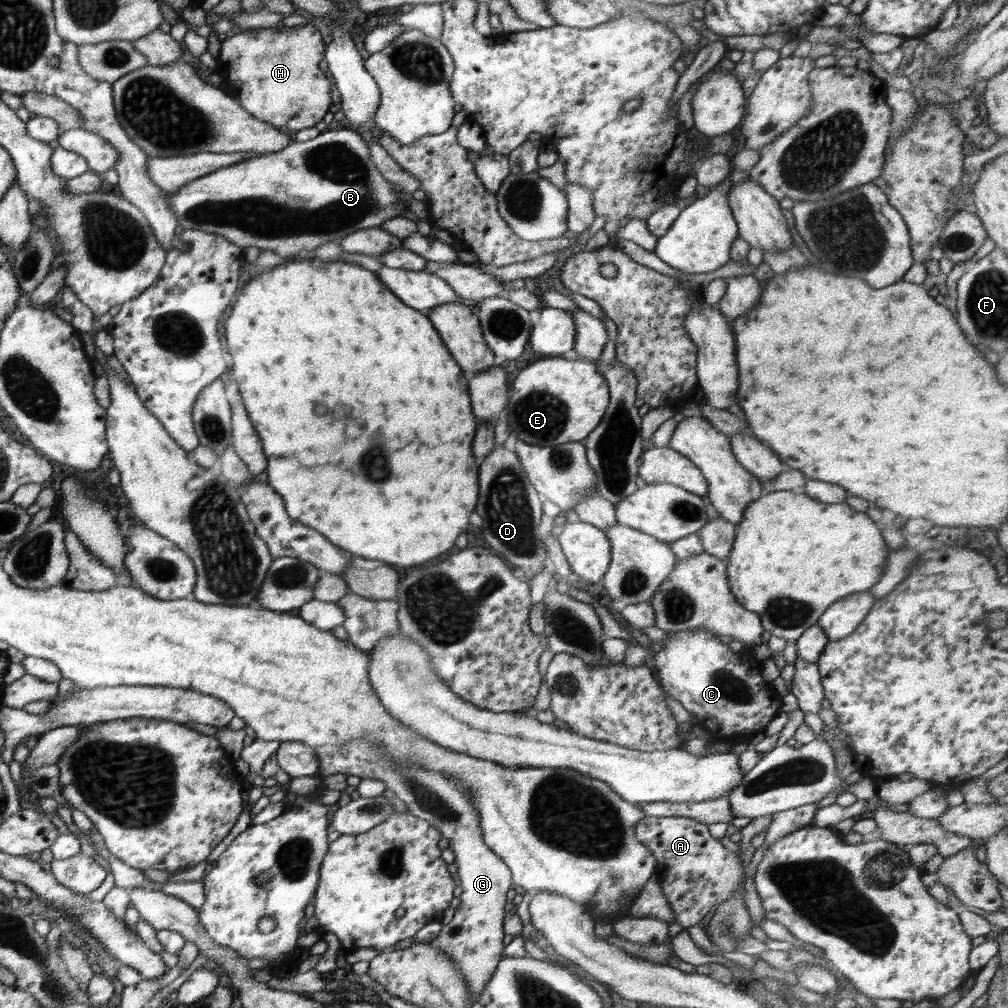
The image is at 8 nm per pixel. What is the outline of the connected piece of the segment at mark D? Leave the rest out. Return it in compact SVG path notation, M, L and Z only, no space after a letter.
M503 444L480 466L478 488L480 498L476 502L476 512L482 516L482 538L495 556L516 566L520 578L530 584L537 574L549 567L549 552L544 546L544 537L538 531L544 501L530 485L518 456L506 450Z

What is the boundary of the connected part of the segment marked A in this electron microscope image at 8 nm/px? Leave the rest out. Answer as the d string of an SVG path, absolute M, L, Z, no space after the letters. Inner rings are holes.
M646 815L634 826L634 837L656 857L662 892L683 928L695 926L724 900L734 897L734 889L744 877L738 853L726 849L710 835L707 824L694 818Z

